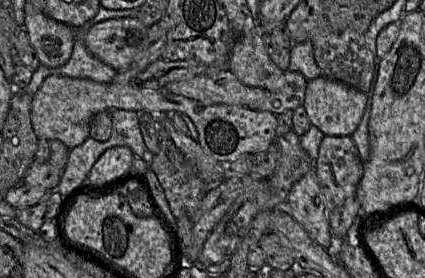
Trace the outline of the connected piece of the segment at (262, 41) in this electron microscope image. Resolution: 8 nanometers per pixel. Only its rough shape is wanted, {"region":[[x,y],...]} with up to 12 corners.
{"region":[[257,29],[233,47],[228,69],[245,85],[277,92],[284,70]]}

